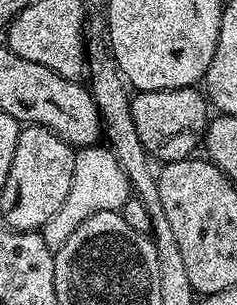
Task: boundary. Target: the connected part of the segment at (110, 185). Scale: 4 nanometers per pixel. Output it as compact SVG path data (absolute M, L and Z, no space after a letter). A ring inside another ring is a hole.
M107 146L80 147L75 152L74 175L71 180L71 189L67 194L63 206L51 216L47 224L42 226L41 233L50 248L62 246L67 236L71 234L85 219L101 211L120 211L126 200L131 197L132 186L129 185L126 173L115 160L112 150Z

